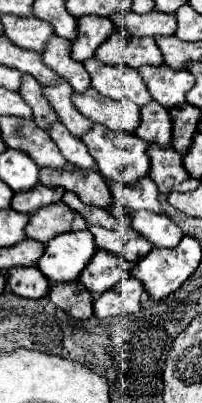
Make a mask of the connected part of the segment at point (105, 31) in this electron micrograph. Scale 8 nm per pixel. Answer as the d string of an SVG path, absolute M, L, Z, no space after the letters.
M83 16L77 20L77 40L73 42L71 56L77 62L93 58L95 50L113 34L113 20L101 16Z

